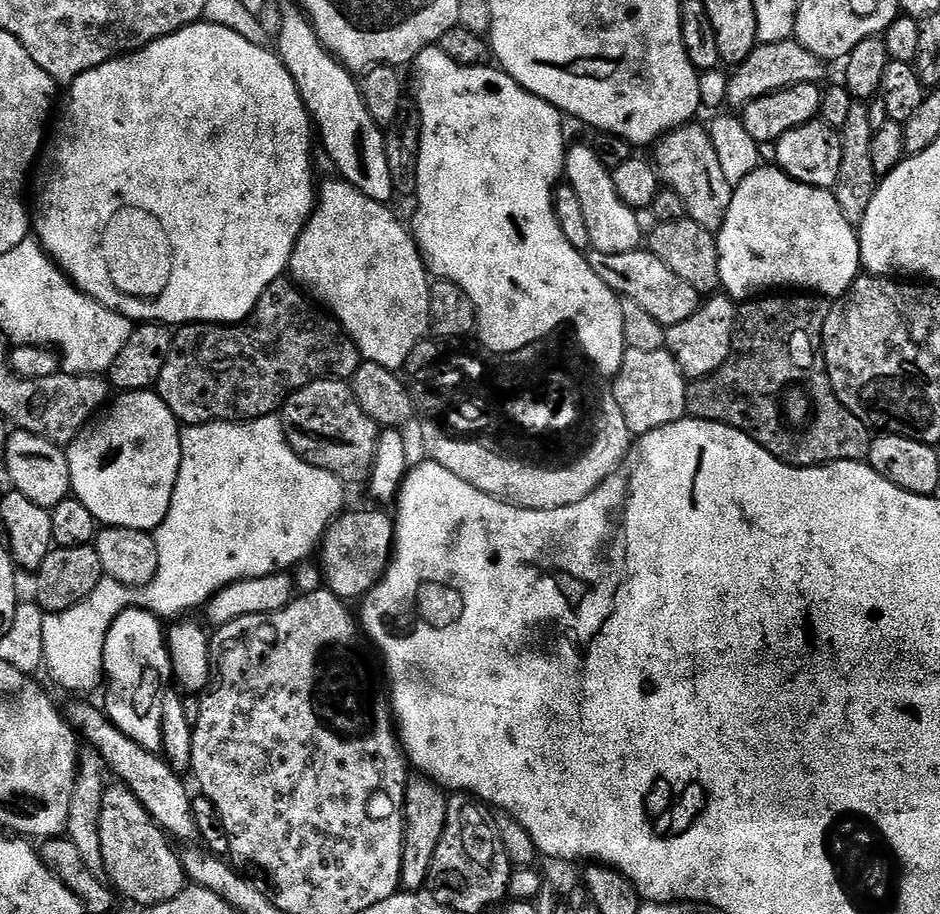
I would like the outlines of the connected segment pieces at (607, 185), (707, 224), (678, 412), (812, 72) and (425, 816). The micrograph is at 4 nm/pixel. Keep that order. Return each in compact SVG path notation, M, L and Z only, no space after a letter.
M572 144L568 149L568 161L564 164L566 180L578 194L578 202L582 202L583 231L588 231L588 240L593 249L602 254L611 252L635 252L640 244L640 220L637 209L632 208L622 198L618 198L618 190L614 190L611 171L598 158L595 147L584 144Z
M689 122L682 128L675 129L663 137L655 145L657 169L662 170L662 180L672 192L675 199L686 211L687 219L698 222L706 231L719 233L724 225L726 214L730 210L734 186L726 182L726 174L722 174L722 166L718 162L718 154L714 154L714 142L708 137L707 127L699 123Z
M628 348L619 374L611 381L611 399L618 402L633 437L645 436L667 424L685 419L688 411L688 386L684 372L671 352Z
M795 38L782 42L770 42L769 44L757 43L756 49L750 54L750 58L746 58L746 62L735 65L733 72L736 73L728 80L728 100L736 107L733 109L742 110L750 102L762 98L768 92L777 92L783 88L798 86L799 84L820 84L823 81L824 68L826 68L826 61L810 54L810 50L806 50L806 46L799 44Z
M412 774L404 795L404 853L400 887L406 892L421 891L429 883L434 854L446 827L449 793L430 776Z

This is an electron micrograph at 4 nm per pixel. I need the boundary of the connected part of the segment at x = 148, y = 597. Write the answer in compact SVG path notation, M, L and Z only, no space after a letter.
M279 415L263 416L261 420L250 420L247 422L213 422L188 426L183 429L180 445L182 446L182 462L178 470L176 488L173 491L169 512L166 514L165 520L154 531L160 561L158 562L157 573L154 574L153 580L144 587L132 587L116 581L114 577L105 575L104 579L98 582L98 586L94 586L94 590L85 600L70 606L70 610L50 612L45 615L44 625L42 626L43 663L46 665L46 670L48 668L49 674L52 675L53 682L61 684L68 692L92 692L99 684L101 687L105 683L104 643L106 642L110 626L114 622L114 618L118 618L118 614L122 614L128 608L144 608L161 618L180 616L183 612L188 612L191 608L198 607L199 604L200 607L207 605L208 601L228 584L233 584L239 580L249 580L250 578L262 578L275 572L288 572L292 570L295 564L302 563L315 548L317 551L321 547L324 533L327 532L333 520L345 511L344 491L346 491L346 485L344 481L340 479L335 471L309 462L289 446L288 436L284 432L284 425Z

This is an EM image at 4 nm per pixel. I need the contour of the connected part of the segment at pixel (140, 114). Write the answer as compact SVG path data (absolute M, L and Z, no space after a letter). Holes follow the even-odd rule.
M207 22L194 23L189 28L178 30L169 36L163 36L160 40L138 49L137 52L130 52L117 56L115 60L106 62L86 74L82 74L77 80L73 80L68 92L68 105L64 108L64 117L55 121L50 135L42 149L42 155L38 160L38 176L40 172L40 201L34 204L34 232L38 237L40 245L45 252L64 269L69 280L85 292L87 296L93 296L99 304L121 312L125 318L133 322L155 322L165 326L183 326L186 324L238 324L244 320L256 308L256 304L262 298L264 291L276 280L281 279L289 271L292 263L292 251L296 248L298 238L304 233L304 227L308 225L308 219L312 217L312 209L318 203L318 184L312 181L312 140L314 144L314 121L308 114L308 106L300 96L298 86L292 75L288 73L287 66L275 51L270 52L267 47L255 45L247 41L234 30L226 26L216 25ZM159 260L168 260L168 265L163 268L156 264Z

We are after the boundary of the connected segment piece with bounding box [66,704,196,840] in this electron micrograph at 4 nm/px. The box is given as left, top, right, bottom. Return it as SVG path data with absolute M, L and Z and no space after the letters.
M72 704L66 708L66 716L70 721L73 729L81 730L84 728L84 736L89 740L91 747L100 753L104 759L107 771L116 775L115 779L123 784L125 788L129 788L138 799L144 804L144 809L150 813L153 820L164 829L169 837L182 840L192 840L196 836L196 824L192 821L192 800L188 797L188 788L183 784L181 777L175 768L164 759L163 755L148 752L138 742L132 740L118 728L114 721L108 716L107 711L103 707L95 708L92 704Z

